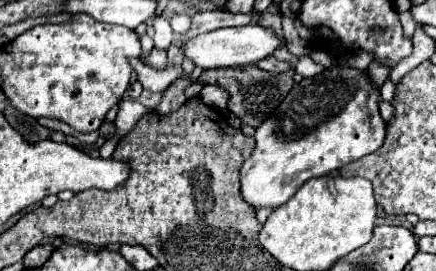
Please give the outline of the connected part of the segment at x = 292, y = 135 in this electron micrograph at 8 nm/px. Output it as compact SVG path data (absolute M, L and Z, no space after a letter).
M330 67L320 75L302 79L280 103L280 109L276 109L274 115L270 115L268 121L256 129L256 151L244 161L240 171L244 201L248 201L254 209L276 209L284 205L308 179L328 175L330 171L336 171L346 163L380 149L386 139L386 121L380 115L380 101L378 85L374 85L368 71L362 69Z

